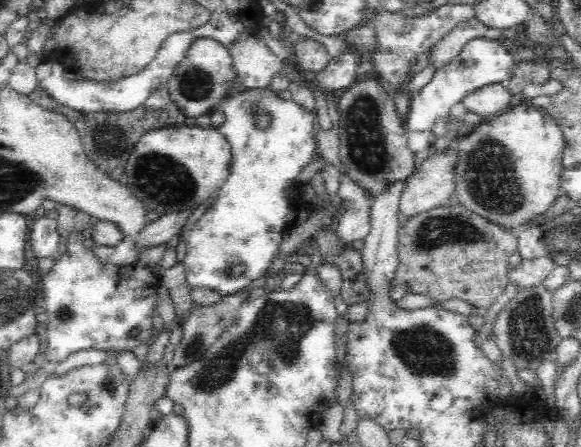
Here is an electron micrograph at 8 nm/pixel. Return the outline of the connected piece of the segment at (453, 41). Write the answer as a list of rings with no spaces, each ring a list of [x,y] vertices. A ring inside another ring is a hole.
[[[476,18],[468,19],[464,23],[455,26],[448,34],[442,37],[440,42],[437,42],[431,48],[429,62],[438,69],[444,66],[444,64],[448,64],[454,56],[458,56],[464,46],[472,39],[504,40],[504,38],[506,38],[504,32],[505,31],[486,26]]]

